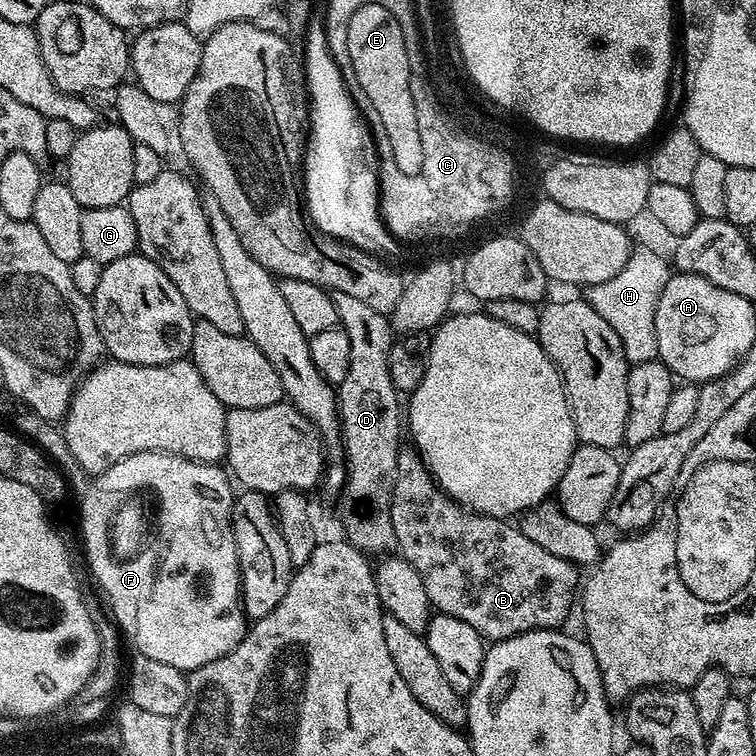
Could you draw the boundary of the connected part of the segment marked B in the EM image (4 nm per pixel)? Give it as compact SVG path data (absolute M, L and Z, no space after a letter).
M401 451L400 457L398 458L396 481L394 482L394 490L392 491L390 518L394 522L396 548L398 549L399 555L403 556L406 562L410 562L410 566L418 574L418 578L422 578L422 586L426 586L428 601L431 602L433 609L435 609L437 613L446 616L462 618L462 622L470 622L470 626L474 626L474 630L478 630L478 634L484 637L485 641L495 642L498 640L505 640L506 638L517 636L523 632L559 629L561 625L563 625L560 623L567 618L568 611L574 608L574 593L578 588L578 580L576 584L577 565L572 564L568 560L558 558L554 554L550 554L550 550L542 550L542 546L538 546L538 542L530 542L530 538L526 538L526 534L522 534L515 523L509 522L508 520L499 520L493 516L483 516L477 512L471 512L470 509L464 508L460 504L457 504L456 501L451 500L451 498L436 485L436 481L432 479L428 468L415 451Z

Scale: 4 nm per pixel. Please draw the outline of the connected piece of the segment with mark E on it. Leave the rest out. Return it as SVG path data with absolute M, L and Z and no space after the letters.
M369 2L358 10L350 18L350 26L346 34L346 46L348 47L348 63L350 70L358 74L358 86L363 99L378 110L378 115L386 130L386 139L390 141L390 154L394 158L394 166L402 170L402 174L413 176L422 170L422 138L418 135L418 119L414 114L414 99L410 90L411 78L414 75L414 60L410 55L409 41L404 39L402 26L386 10L386 6L378 6Z

